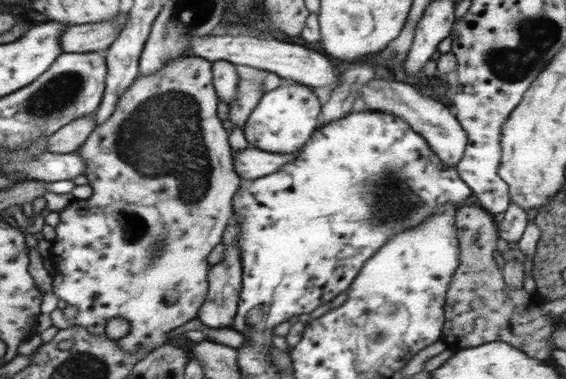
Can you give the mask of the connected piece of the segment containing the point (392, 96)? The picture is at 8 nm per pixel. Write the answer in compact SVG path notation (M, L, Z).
M391 80L366 82L359 92L359 98L367 104L367 108L385 110L403 118L409 126L413 126L415 132L419 132L427 140L427 144L431 146L431 150L439 156L443 164L447 166L451 164L451 168L456 168L455 164L463 159L465 146L467 146L467 134L463 132L461 124L451 114L448 106L443 106L443 102L433 102L429 98L423 98L413 86L391 82Z

